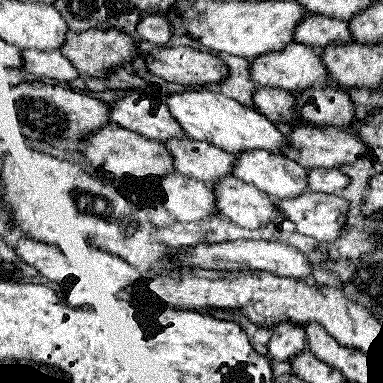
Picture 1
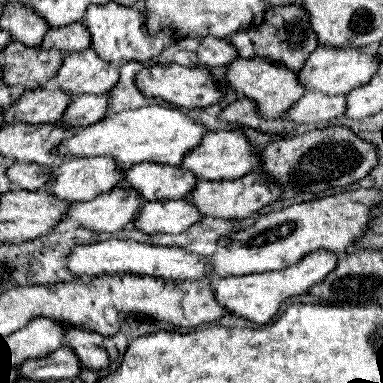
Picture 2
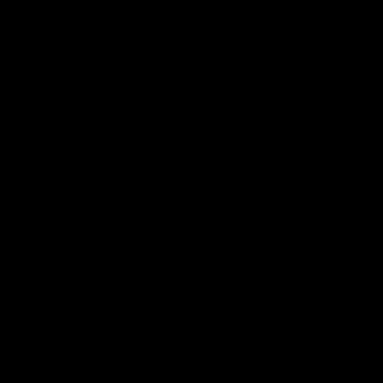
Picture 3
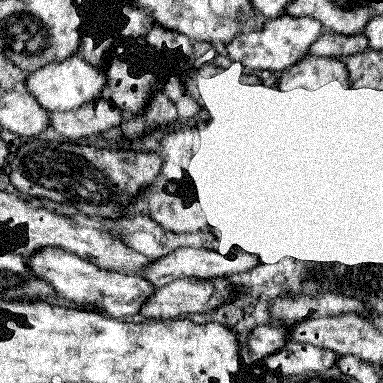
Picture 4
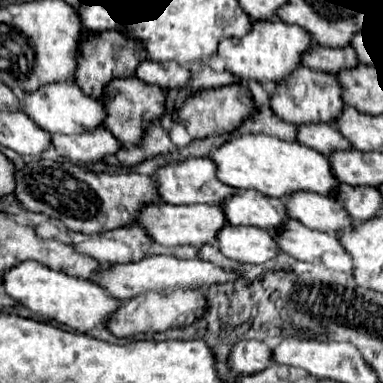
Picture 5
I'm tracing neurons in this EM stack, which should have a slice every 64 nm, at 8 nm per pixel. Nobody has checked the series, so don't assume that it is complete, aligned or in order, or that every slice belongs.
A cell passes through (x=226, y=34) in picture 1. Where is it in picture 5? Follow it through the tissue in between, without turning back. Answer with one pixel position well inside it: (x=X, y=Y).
(x=273, y=49)

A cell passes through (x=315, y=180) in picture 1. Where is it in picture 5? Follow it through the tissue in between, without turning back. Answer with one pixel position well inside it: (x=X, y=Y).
(x=363, y=203)

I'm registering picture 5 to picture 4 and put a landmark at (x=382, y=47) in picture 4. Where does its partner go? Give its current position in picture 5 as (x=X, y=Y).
(x=362, y=59)

